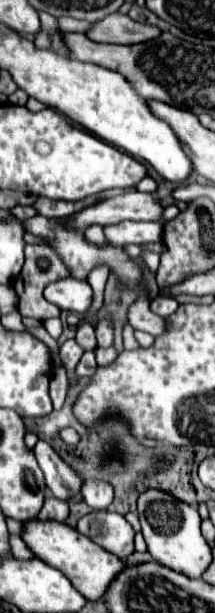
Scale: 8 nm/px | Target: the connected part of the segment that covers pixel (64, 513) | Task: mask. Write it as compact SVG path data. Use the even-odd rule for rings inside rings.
M47 497L43 509L37 515L39 521L57 521L57 523L65 523L67 517L69 517L69 505L55 497Z

